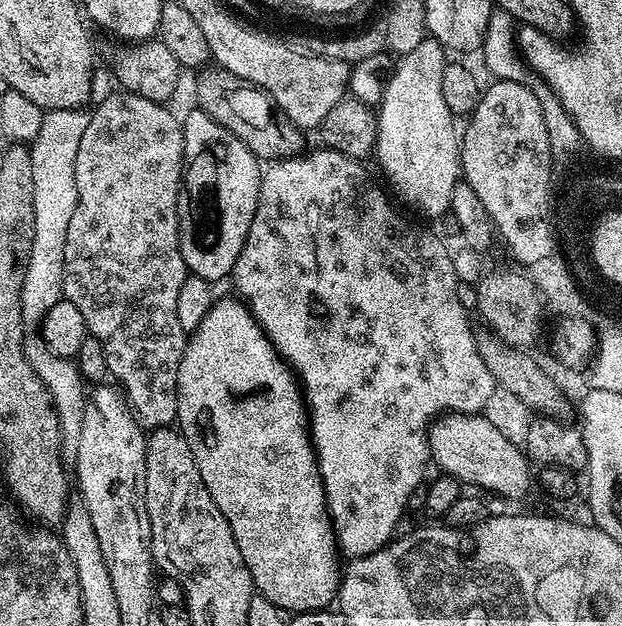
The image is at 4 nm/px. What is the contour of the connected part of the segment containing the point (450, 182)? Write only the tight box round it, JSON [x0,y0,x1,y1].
[374,39,461,217]

